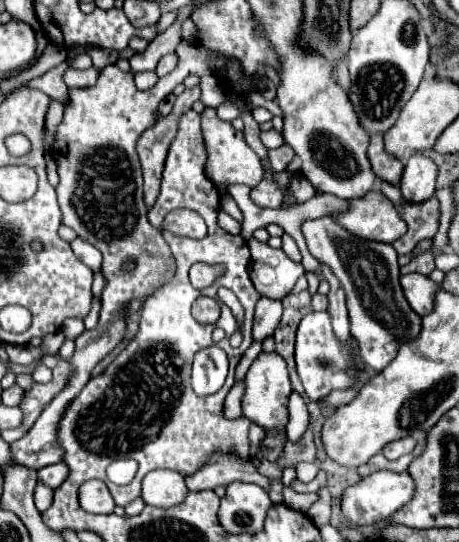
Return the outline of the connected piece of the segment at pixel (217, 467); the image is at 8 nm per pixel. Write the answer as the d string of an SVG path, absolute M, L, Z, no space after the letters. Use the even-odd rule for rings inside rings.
M216 454L208 466L198 470L192 476L186 476L186 484L192 492L214 490L216 486L228 486L234 482L254 482L268 490L270 480L262 476L252 462L242 462L232 454Z

